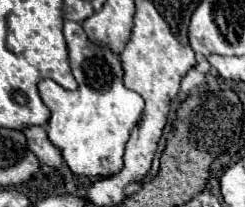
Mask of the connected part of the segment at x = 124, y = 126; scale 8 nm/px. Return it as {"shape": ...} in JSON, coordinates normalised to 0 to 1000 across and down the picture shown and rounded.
{"shape":[[[265,97],[265,193],[273,232],[298,242],[298,367],[322,425],[290,444],[216,386],[159,396],[167,483],[208,531],[208,580],[192,599],[200,676],[249,715],[257,773],[298,841],[461,850],[502,812],[510,686],[551,618],[592,493],[502,406],[494,271],[437,242],[437,222],[371,203],[331,116]]]}

